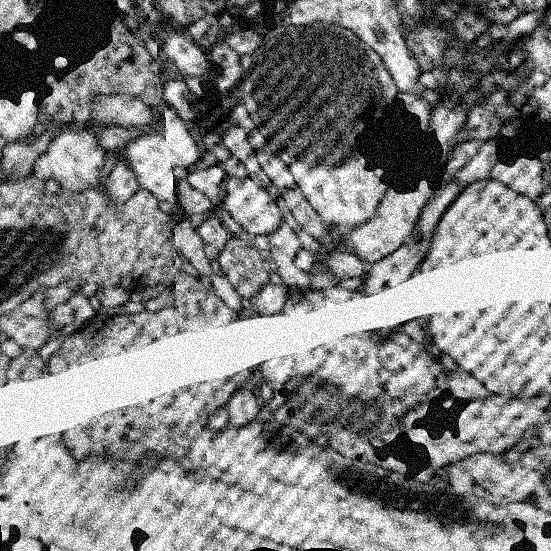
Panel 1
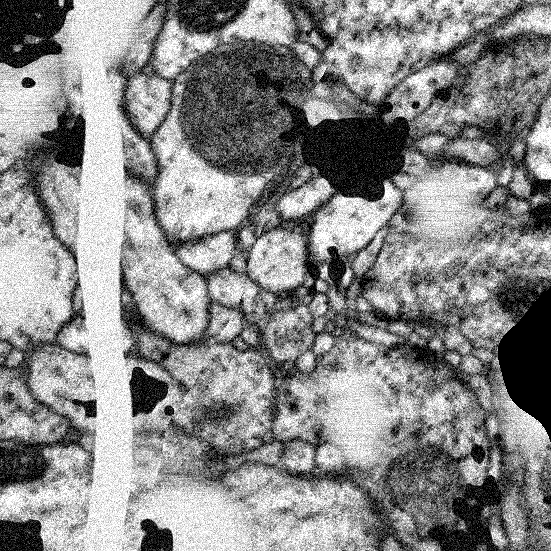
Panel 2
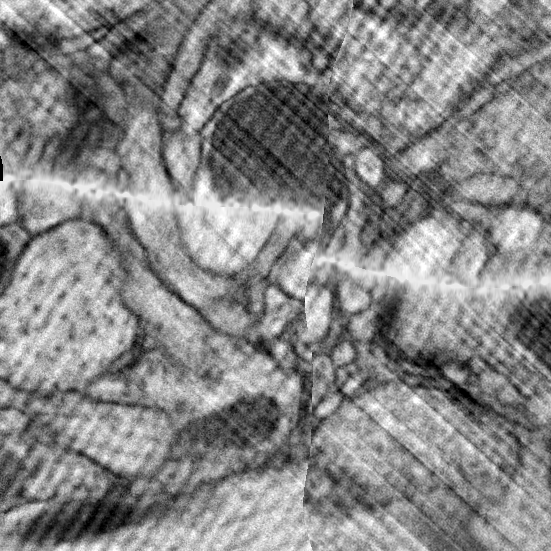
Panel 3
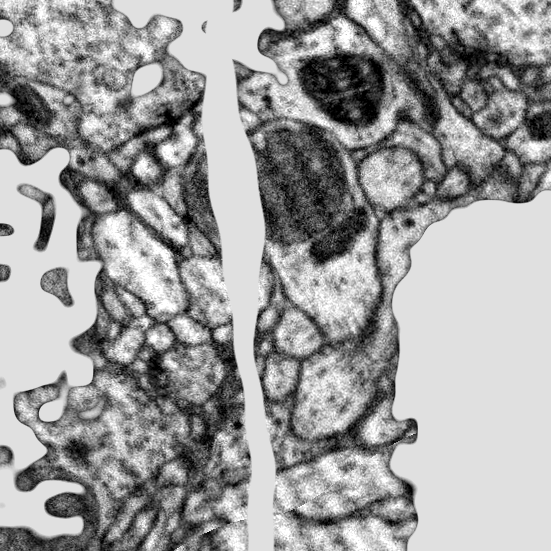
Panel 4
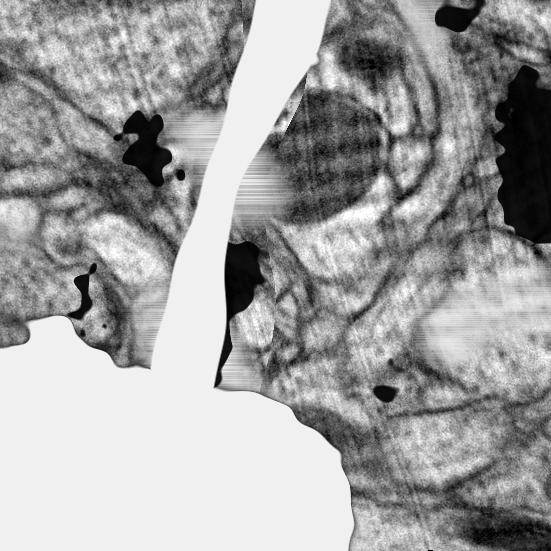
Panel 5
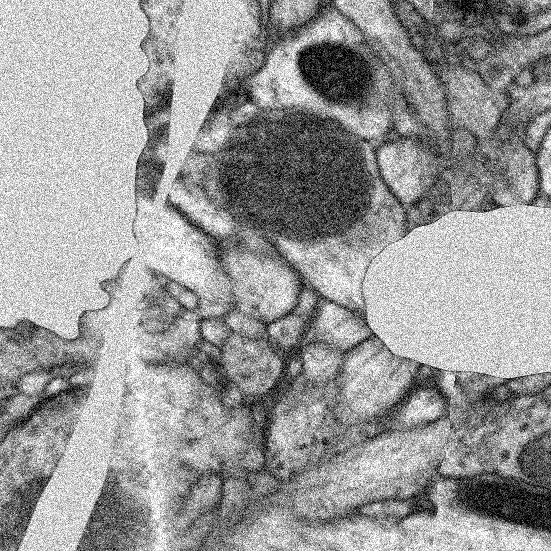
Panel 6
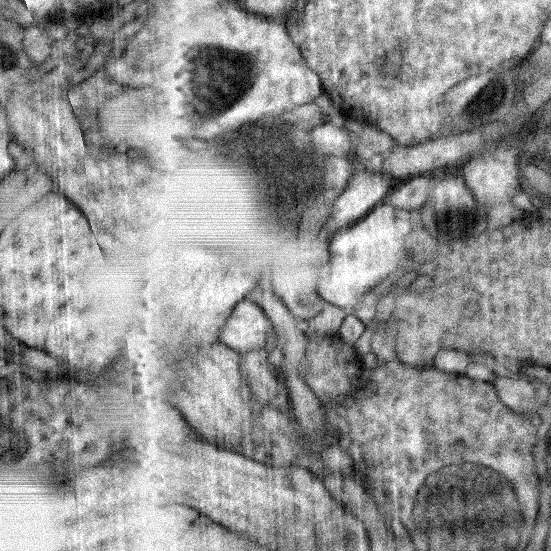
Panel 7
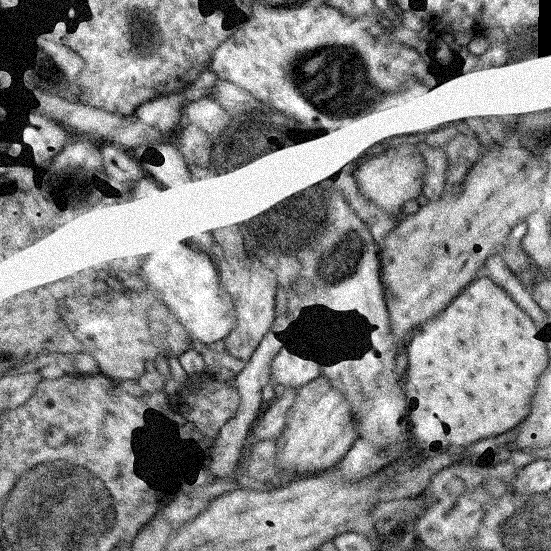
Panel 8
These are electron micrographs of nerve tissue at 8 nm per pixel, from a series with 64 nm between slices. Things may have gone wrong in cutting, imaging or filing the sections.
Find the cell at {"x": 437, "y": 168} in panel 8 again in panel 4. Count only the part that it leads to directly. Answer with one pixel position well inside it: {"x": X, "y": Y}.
{"x": 409, "y": 135}

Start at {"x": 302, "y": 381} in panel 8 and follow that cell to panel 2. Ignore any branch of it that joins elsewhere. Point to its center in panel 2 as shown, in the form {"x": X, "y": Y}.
{"x": 202, "y": 256}

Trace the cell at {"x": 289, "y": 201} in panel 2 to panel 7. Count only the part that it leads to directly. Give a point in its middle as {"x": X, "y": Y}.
{"x": 366, "y": 189}

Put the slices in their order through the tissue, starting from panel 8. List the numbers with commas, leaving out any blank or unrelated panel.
8, 7, 4, 6, 2, 5, 3, 1

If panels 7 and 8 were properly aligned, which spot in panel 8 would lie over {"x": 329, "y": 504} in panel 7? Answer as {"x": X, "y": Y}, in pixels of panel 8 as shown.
{"x": 202, "y": 523}

